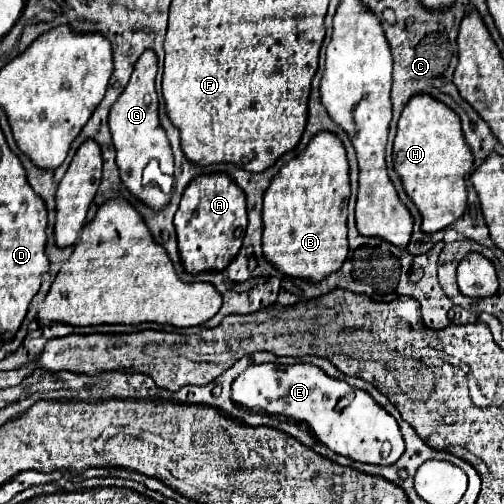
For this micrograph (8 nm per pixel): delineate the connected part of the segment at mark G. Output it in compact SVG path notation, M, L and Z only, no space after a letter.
M145 52L133 70L133 76L123 90L123 94L117 98L117 102L111 106L109 114L109 128L113 136L113 144L117 150L117 168L119 176L125 184L125 188L141 200L145 206L151 210L163 210L171 196L163 194L157 186L143 186L141 184L141 172L147 166L151 158L157 158L161 164L161 170L173 172L173 154L171 146L167 140L165 130L159 124L159 114L157 114L157 90L155 90L155 76L157 76L157 56L155 52Z

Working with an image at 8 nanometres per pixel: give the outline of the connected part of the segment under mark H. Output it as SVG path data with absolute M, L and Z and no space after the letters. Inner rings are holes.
M427 94L413 96L407 108L403 108L399 118L393 162L407 196L421 212L423 232L427 234L439 232L465 214L467 210L465 178L469 176L473 160L475 156L471 146L465 142L459 116L443 102Z

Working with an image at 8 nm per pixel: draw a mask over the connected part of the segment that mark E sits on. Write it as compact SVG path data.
M251 364L237 376L231 392L231 398L245 408L259 408L267 414L279 414L293 418L295 422L305 422L317 440L335 454L355 458L365 464L391 466L405 452L401 430L389 412L385 412L367 392L327 376L313 364Z

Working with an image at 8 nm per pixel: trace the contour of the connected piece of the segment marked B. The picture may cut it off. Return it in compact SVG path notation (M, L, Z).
M331 132L317 134L305 152L287 162L275 176L263 198L263 256L285 276L321 282L337 272L349 254L347 244L347 202L349 202L349 164L341 140Z

